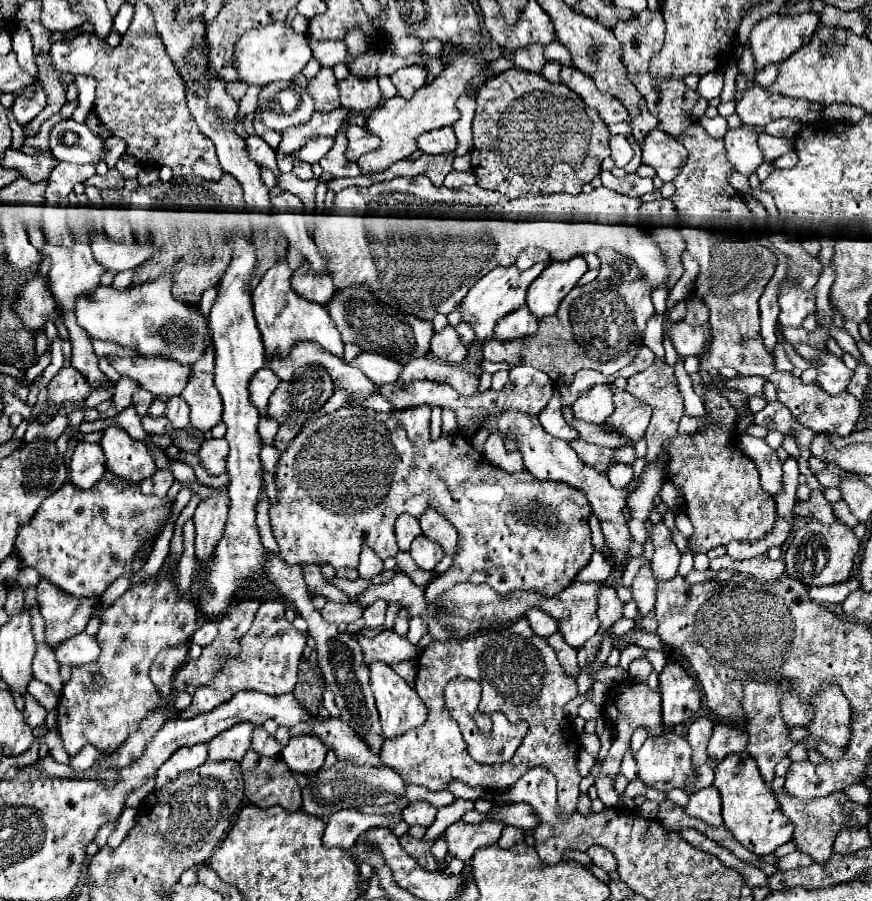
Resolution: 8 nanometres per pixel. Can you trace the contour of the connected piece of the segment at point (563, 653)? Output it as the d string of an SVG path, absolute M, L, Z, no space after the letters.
M560 632L552 634L552 636L548 638L548 644L554 648L554 652L556 652L556 656L558 656L562 668L566 670L566 674L572 676L572 678L578 678L580 668L578 668L578 660L576 660L576 648L568 646Z

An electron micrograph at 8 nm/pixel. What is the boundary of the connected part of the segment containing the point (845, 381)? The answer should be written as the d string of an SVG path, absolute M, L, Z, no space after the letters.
M824 352L820 356L822 356L822 366L820 366L816 382L832 396L844 392L846 386L850 384L850 378L854 372L850 368L846 368L844 362L830 352Z

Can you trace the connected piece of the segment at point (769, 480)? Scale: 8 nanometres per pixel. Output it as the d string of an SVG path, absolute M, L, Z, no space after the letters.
M748 434L740 436L738 448L758 466L762 488L772 496L778 494L784 488L784 482L782 482L782 462L778 460L776 452L762 438L754 438Z

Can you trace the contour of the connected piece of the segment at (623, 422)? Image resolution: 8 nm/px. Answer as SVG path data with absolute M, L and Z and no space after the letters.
M626 390L614 392L614 404L616 404L616 410L606 420L606 424L614 428L616 434L622 434L630 442L636 442L638 438L642 438L650 422L650 406L636 400Z

